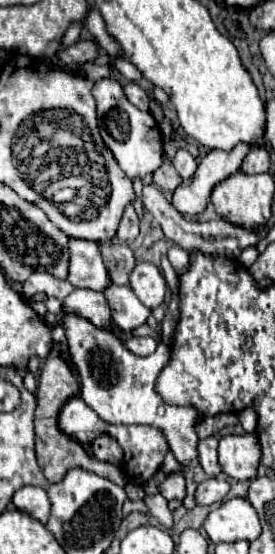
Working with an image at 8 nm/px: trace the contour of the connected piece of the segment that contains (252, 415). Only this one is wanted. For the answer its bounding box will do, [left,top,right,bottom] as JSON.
[236,408,258,432]

